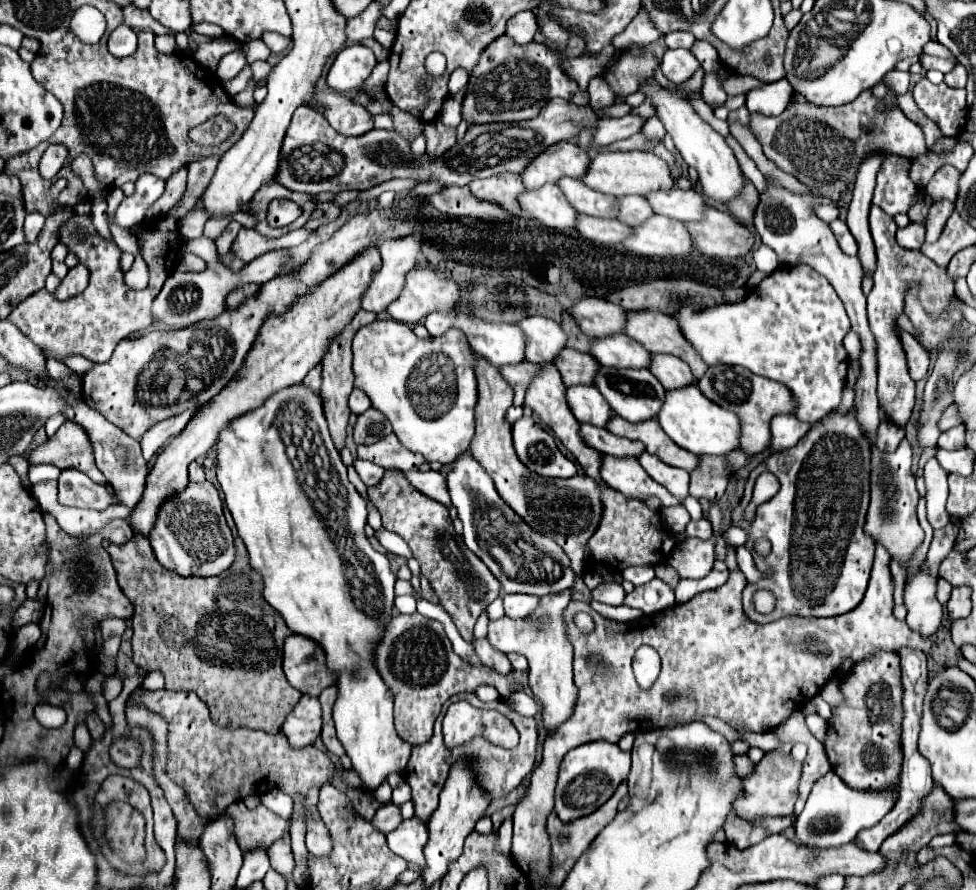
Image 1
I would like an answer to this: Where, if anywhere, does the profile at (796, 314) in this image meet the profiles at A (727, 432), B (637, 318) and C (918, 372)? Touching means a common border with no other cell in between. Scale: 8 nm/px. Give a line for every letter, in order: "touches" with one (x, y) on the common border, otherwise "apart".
A: apart
B: touches (690, 344)
C: apart

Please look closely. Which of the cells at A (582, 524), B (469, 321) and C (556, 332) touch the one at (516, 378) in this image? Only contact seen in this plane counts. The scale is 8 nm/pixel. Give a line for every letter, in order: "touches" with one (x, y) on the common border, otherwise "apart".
A: touches (507, 383)
B: touches (512, 364)
C: touches (533, 362)

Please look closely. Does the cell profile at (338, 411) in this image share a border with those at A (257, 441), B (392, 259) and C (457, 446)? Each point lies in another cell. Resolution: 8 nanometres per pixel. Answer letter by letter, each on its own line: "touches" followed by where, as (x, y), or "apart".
A: touches (327, 421)
B: touches (370, 310)
C: touches (352, 350)

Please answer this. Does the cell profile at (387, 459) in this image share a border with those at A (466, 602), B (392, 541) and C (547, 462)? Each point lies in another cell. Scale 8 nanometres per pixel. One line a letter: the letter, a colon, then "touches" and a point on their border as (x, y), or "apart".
A: touches (397, 469)
B: apart
C: apart

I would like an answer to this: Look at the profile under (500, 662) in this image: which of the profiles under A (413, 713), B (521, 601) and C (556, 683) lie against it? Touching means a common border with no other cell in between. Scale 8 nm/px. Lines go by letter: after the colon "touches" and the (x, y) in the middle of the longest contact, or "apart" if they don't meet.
A: touches (495, 671)
B: apart
C: touches (494, 647)

